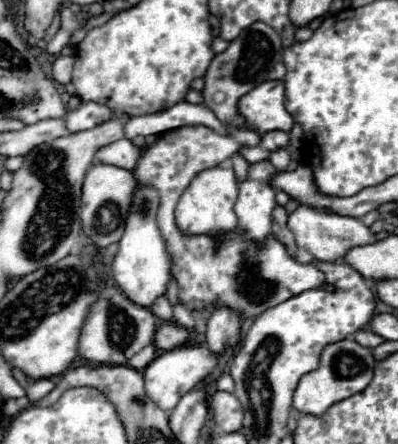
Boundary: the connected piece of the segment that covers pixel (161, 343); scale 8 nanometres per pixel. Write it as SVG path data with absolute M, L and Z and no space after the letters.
M165 321L157 327L157 335L155 335L155 347L159 347L161 351L171 351L173 347L185 345L191 337L191 329L175 323L175 321Z

